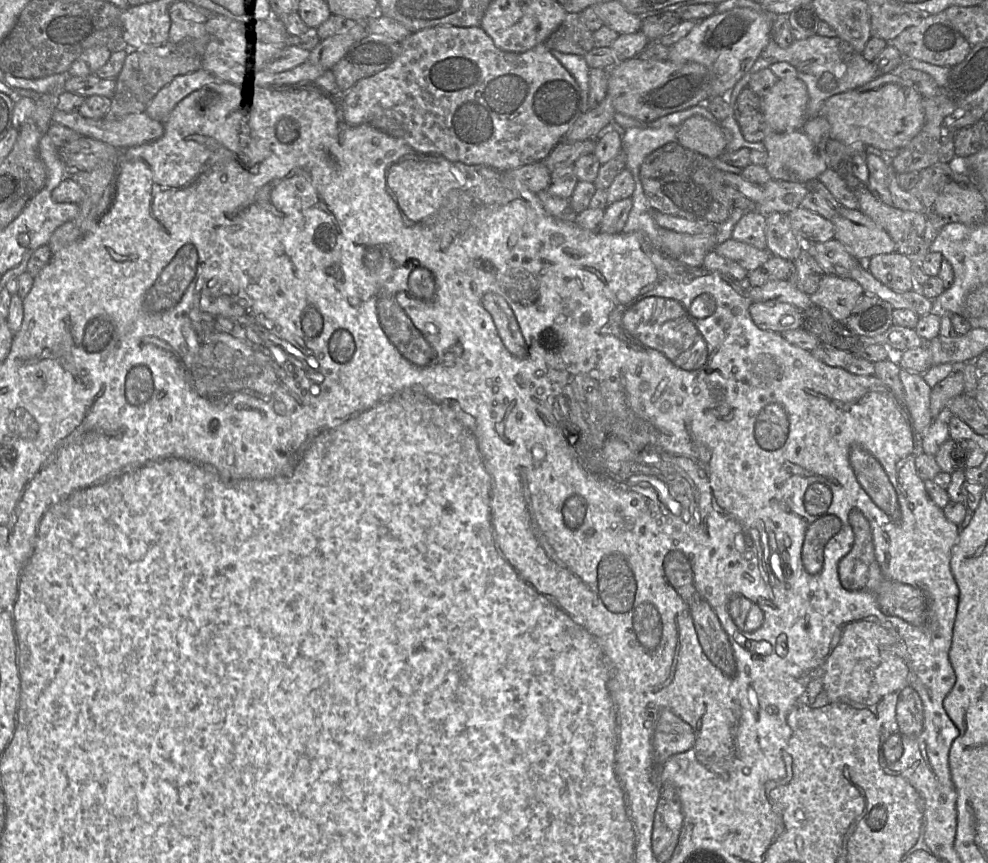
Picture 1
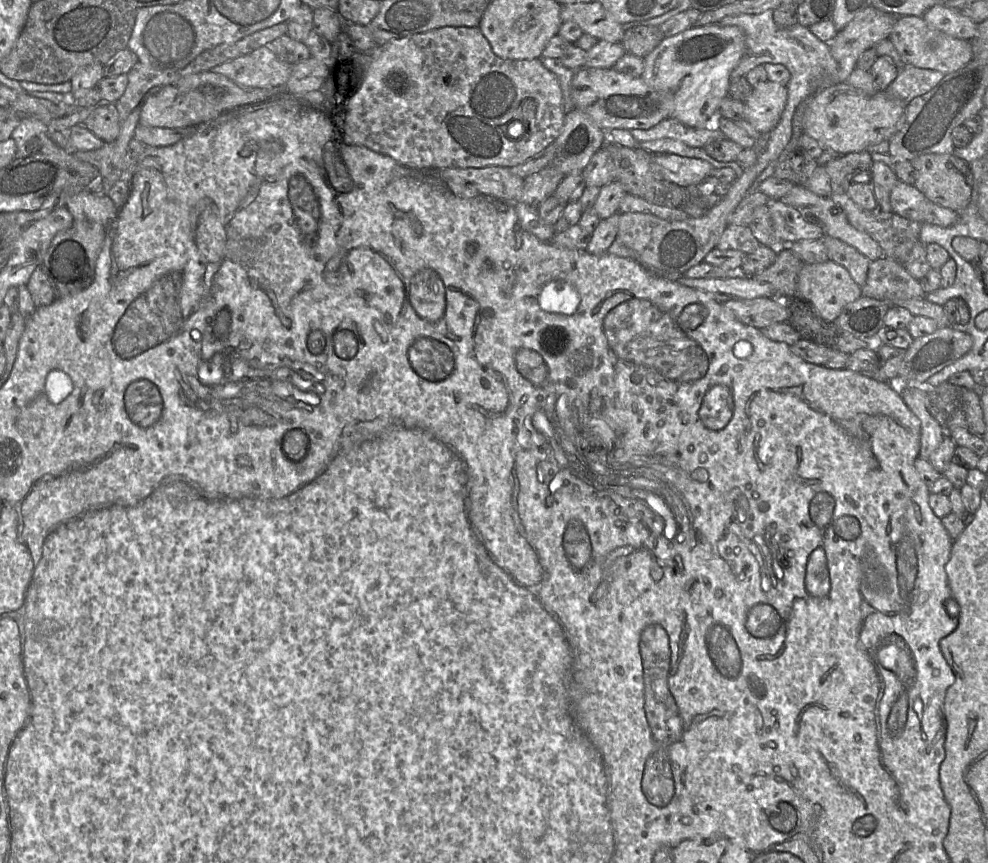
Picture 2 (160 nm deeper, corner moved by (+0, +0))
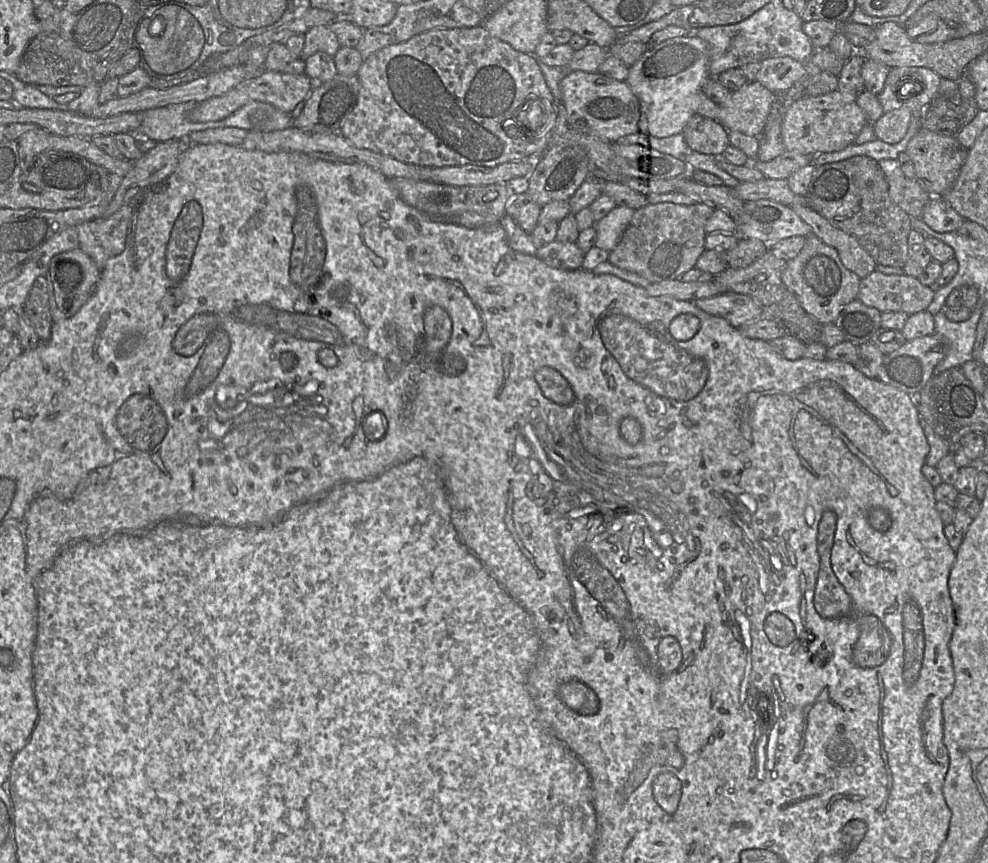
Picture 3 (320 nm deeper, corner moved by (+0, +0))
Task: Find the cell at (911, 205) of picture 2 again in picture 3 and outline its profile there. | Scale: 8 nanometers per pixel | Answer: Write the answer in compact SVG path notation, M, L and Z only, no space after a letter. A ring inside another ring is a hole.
M932 196L925 206L921 220L939 233L956 232L965 219L942 197Z

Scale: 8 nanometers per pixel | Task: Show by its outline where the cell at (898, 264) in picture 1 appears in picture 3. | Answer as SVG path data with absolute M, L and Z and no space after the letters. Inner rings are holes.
M875 270L861 280L857 298L881 313L904 312L913 315L926 311L934 294L935 287L924 286L915 277L887 275Z

